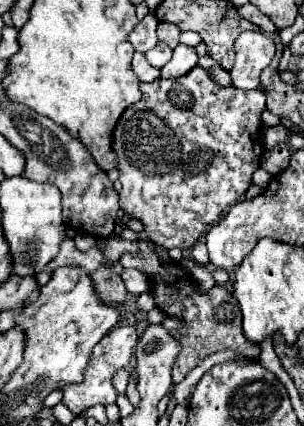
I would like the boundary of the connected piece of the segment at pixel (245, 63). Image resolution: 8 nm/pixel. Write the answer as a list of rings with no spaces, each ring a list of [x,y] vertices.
[[[243,31],[235,41],[235,63],[229,74],[236,88],[250,90],[260,86],[260,72],[276,53],[274,41],[263,35],[260,32]]]

